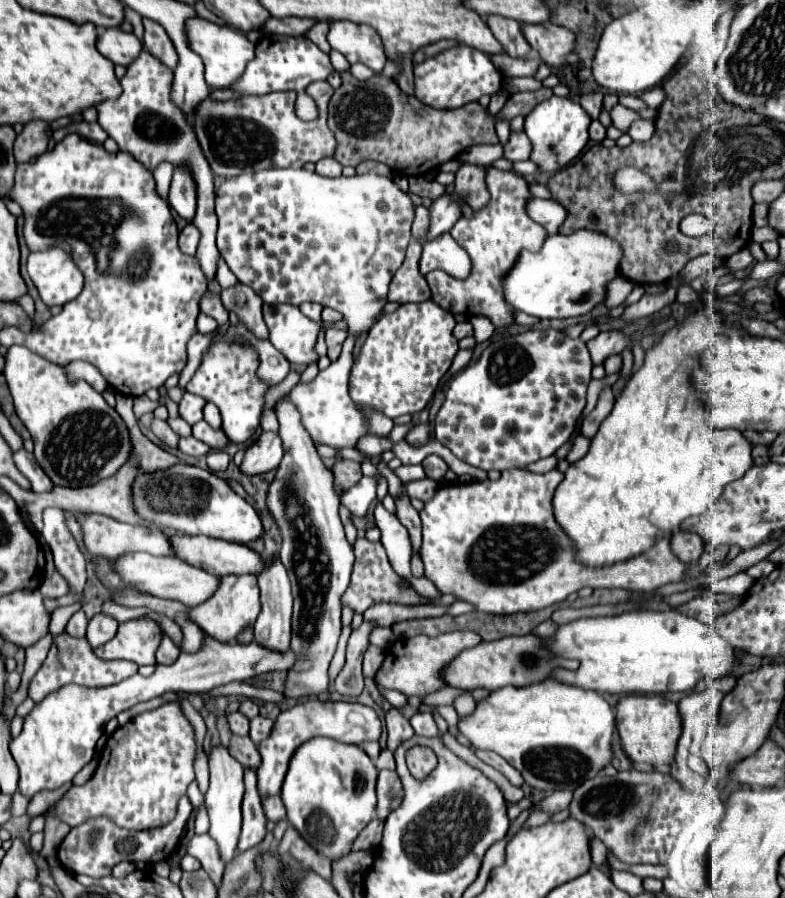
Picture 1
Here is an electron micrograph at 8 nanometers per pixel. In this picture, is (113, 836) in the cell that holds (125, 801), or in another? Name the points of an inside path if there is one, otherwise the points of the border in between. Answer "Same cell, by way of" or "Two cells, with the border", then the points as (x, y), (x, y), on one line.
Two cells, with the border (72, 828), (79, 827), (89, 820), (97, 818), (107, 818), (107, 820), (111, 820), (118, 827), (137, 832), (163, 827), (175, 819), (180, 799)

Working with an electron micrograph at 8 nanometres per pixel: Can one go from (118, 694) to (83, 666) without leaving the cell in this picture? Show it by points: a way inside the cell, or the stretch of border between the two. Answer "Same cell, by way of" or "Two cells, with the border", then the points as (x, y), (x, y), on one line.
Two cells, with the border (41, 701), (64, 685), (76, 684), (93, 688), (107, 687), (124, 682), (126, 679), (131, 678), (132, 675), (139, 674)

